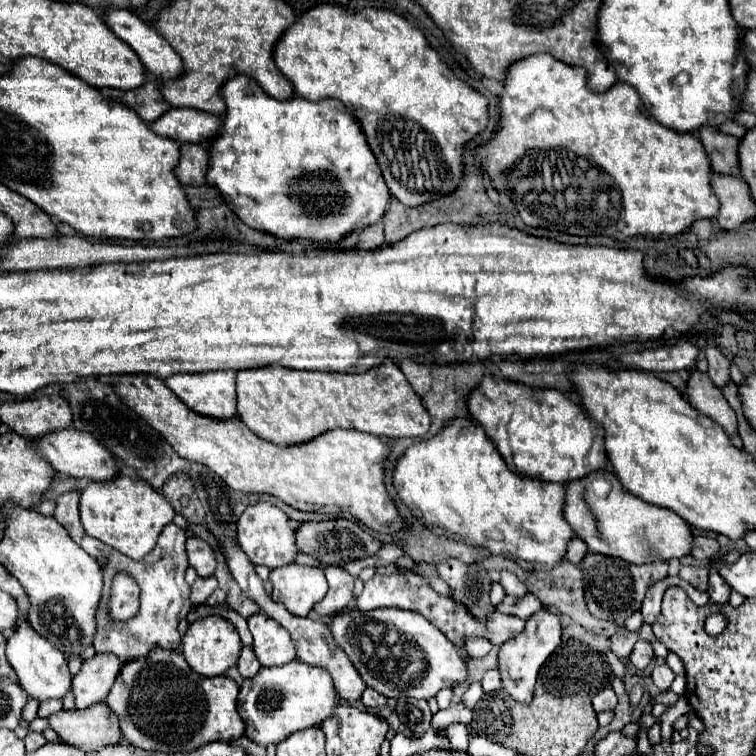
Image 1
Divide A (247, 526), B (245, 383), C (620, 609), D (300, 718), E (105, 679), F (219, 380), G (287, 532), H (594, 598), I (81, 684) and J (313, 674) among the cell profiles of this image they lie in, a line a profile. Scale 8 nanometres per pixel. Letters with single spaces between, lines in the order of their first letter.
A G
B
C H
D J
E I
F

